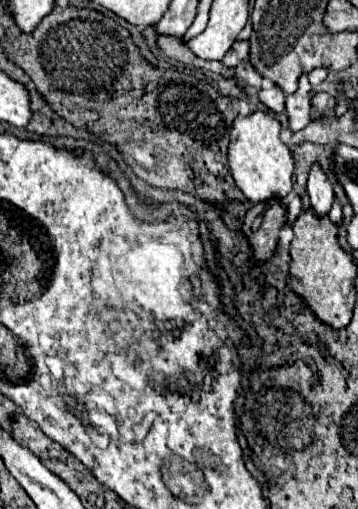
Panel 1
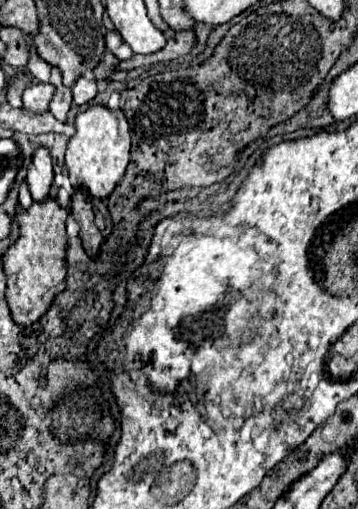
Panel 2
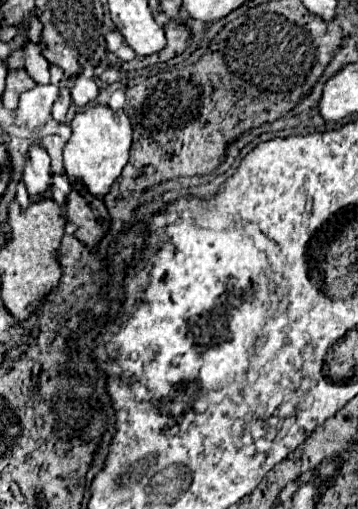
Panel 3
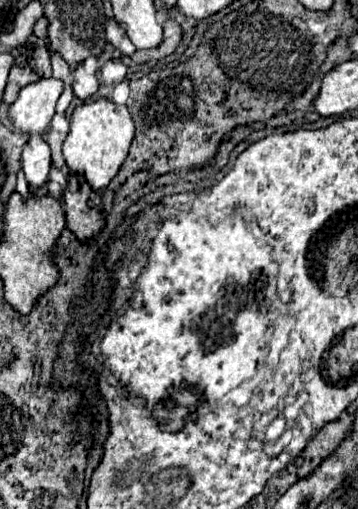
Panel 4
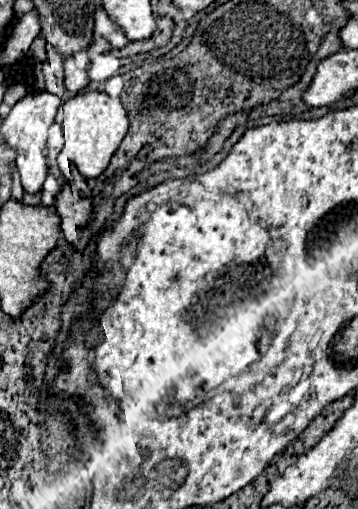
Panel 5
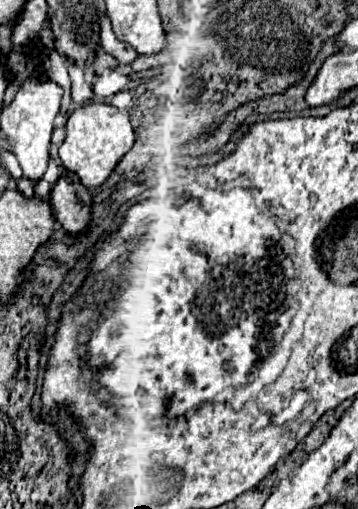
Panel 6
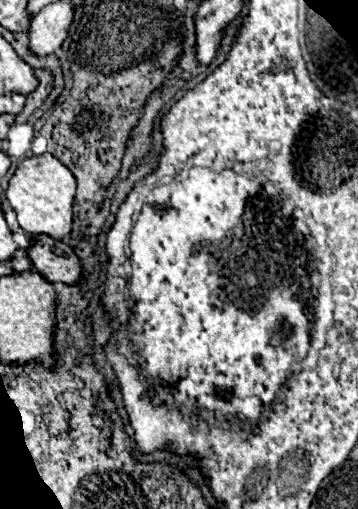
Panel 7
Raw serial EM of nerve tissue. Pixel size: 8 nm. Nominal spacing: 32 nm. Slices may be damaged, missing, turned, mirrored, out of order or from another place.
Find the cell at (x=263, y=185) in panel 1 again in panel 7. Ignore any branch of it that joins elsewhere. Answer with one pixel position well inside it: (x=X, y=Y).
(x=42, y=192)

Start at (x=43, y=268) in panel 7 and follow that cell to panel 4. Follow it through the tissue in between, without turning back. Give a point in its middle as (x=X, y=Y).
(x=84, y=211)

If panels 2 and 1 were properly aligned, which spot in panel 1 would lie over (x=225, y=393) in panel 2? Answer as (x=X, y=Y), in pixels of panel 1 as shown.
(x=131, y=395)

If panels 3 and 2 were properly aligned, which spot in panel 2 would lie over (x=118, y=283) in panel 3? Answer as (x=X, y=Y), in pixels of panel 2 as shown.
(x=114, y=286)

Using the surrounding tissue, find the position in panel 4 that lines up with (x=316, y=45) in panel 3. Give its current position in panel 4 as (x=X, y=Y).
(x=313, y=45)

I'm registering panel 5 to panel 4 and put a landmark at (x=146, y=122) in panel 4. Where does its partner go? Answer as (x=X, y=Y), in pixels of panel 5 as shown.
(x=140, y=117)

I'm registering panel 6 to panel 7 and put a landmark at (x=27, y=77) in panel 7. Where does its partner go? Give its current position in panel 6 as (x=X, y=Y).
(x=152, y=35)

